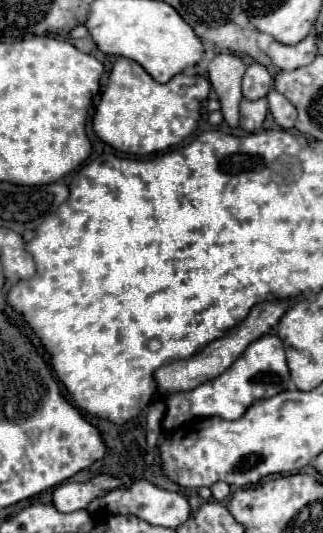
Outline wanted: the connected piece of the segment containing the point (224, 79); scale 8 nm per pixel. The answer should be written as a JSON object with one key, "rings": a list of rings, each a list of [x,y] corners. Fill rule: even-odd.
{"rings":[[[218,54],[208,66],[212,88],[218,94],[218,100],[222,104],[222,114],[230,128],[238,128],[240,124],[238,106],[242,100],[240,84],[244,72],[246,72],[244,62],[232,54]]]}

